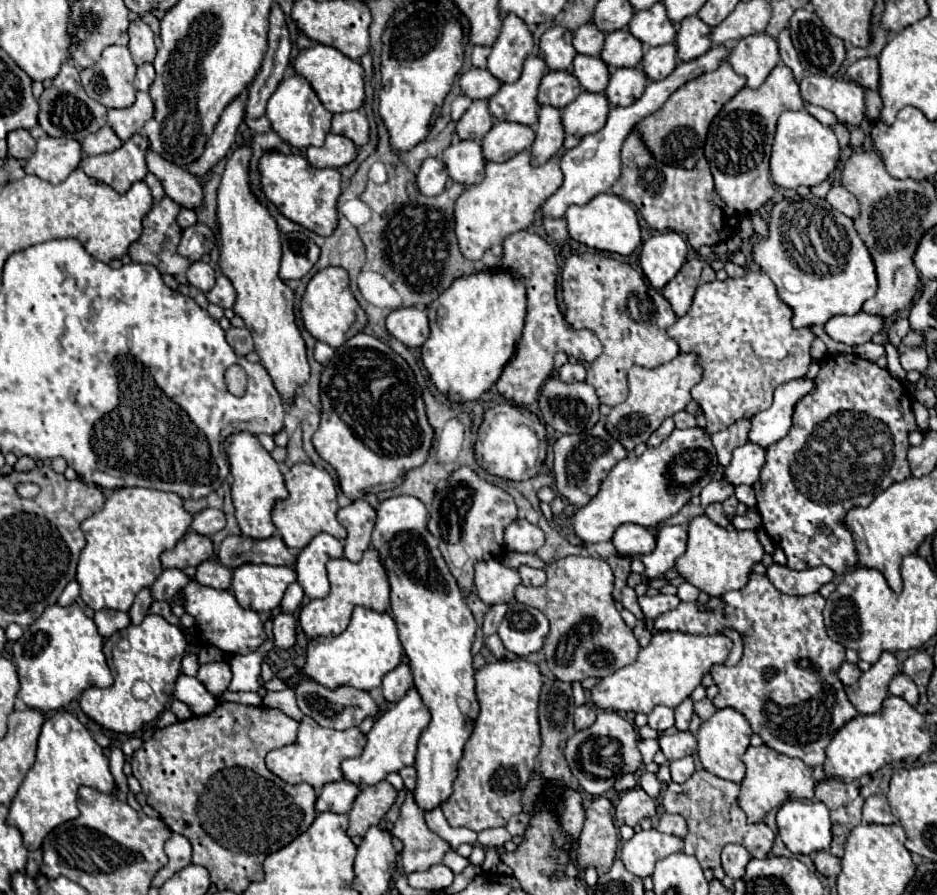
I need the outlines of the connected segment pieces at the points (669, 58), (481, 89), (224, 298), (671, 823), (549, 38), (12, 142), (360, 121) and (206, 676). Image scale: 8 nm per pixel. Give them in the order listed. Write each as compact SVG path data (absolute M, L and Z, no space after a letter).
M662 45L662 47L644 47L642 57L642 71L648 79L658 81L670 75L676 67L676 45Z
M470 69L460 77L462 95L476 101L476 99L490 99L498 89L500 81L488 69Z
M218 275L216 285L206 293L206 299L222 309L232 309L234 301L236 301L236 291L234 291L230 279L224 275Z
M664 813L660 819L658 819L658 831L662 833L670 833L670 835L676 835L676 837L684 837L688 827L686 827L686 821L684 817L680 815L670 815L670 813Z
M552 27L540 37L540 51L550 71L570 71L576 55L572 47L572 33L564 27Z
M26 129L10 131L10 135L8 135L8 155L10 157L16 157L16 159L24 161L34 151L36 151L36 141L32 139L32 135Z
M350 111L350 113L340 113L332 117L332 133L352 139L358 147L368 143L368 131L370 131L370 125L362 111Z
M220 661L220 663L206 663L200 665L196 679L212 693L212 695L220 695L226 691L226 687L230 685L232 679L232 671L228 667L228 663Z

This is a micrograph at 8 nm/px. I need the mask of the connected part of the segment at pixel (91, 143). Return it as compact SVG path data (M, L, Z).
M106 125L96 133L90 133L84 141L82 141L82 153L84 155L102 155L102 153L110 153L114 149L118 149L122 145L122 141L114 135L112 127Z

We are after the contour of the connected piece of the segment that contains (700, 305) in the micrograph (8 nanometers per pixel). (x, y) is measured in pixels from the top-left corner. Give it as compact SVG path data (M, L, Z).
M750 271L738 279L710 281L698 287L694 303L684 317L678 317L668 335L678 343L682 353L694 353L702 367L702 381L692 387L692 399L700 405L706 417L708 433L728 429L740 419L750 419L756 413L764 411L772 403L772 393L778 385L806 375L812 357L810 343L814 335L810 329L792 327L792 311L786 303L780 301L774 283L762 271Z

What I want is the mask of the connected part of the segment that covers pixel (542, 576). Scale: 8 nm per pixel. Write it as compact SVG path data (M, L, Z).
M520 567L518 569L520 573L520 579L522 579L522 585L526 587L540 587L546 583L546 573L542 569L532 569L532 567Z

